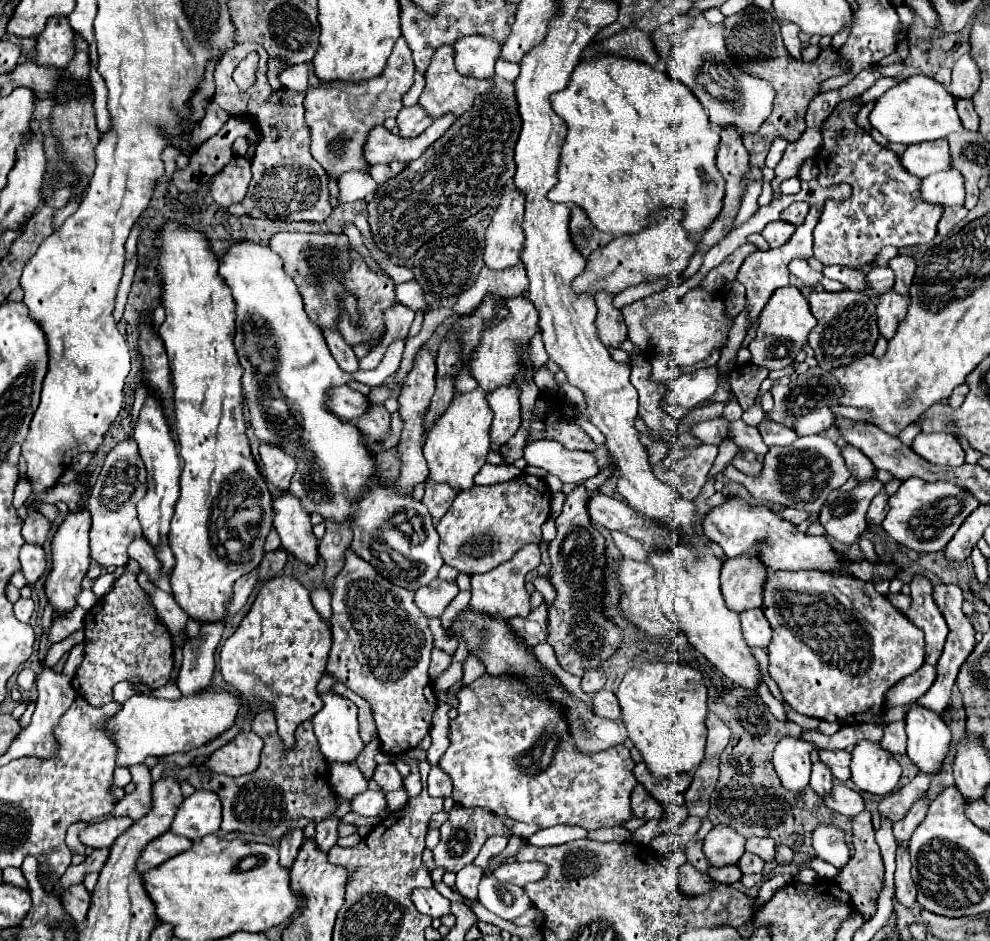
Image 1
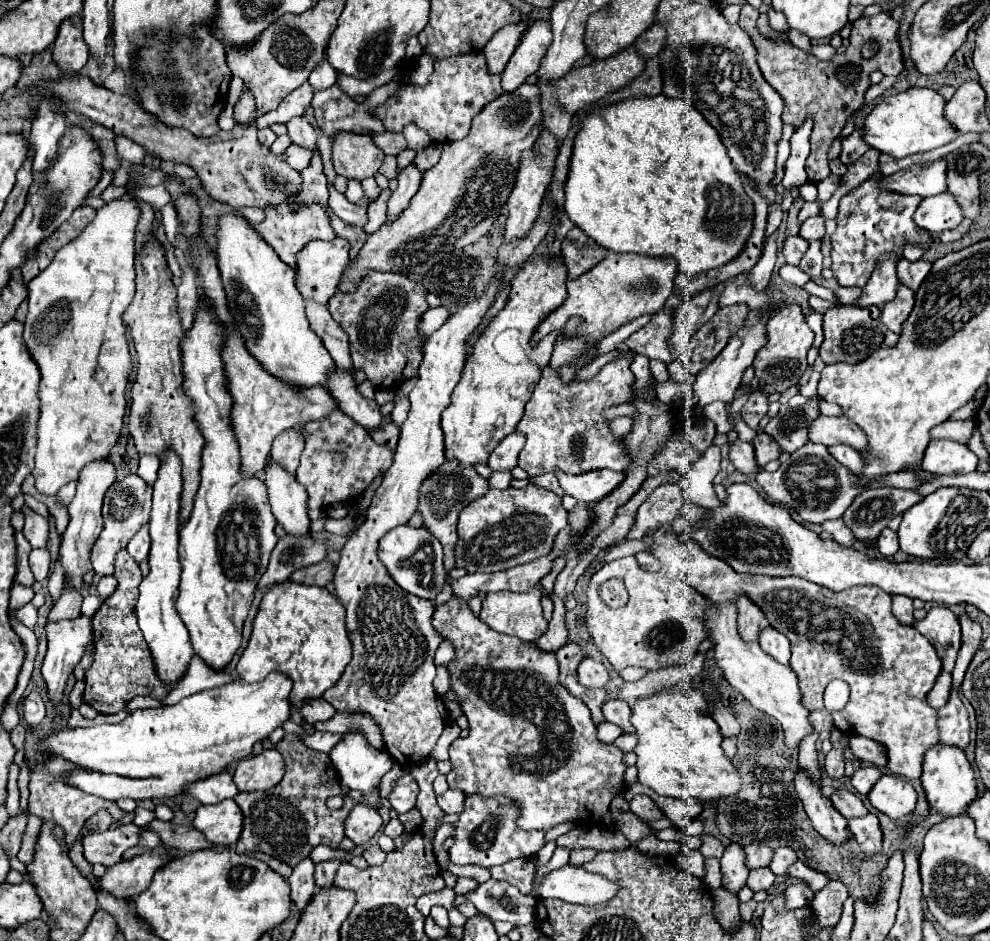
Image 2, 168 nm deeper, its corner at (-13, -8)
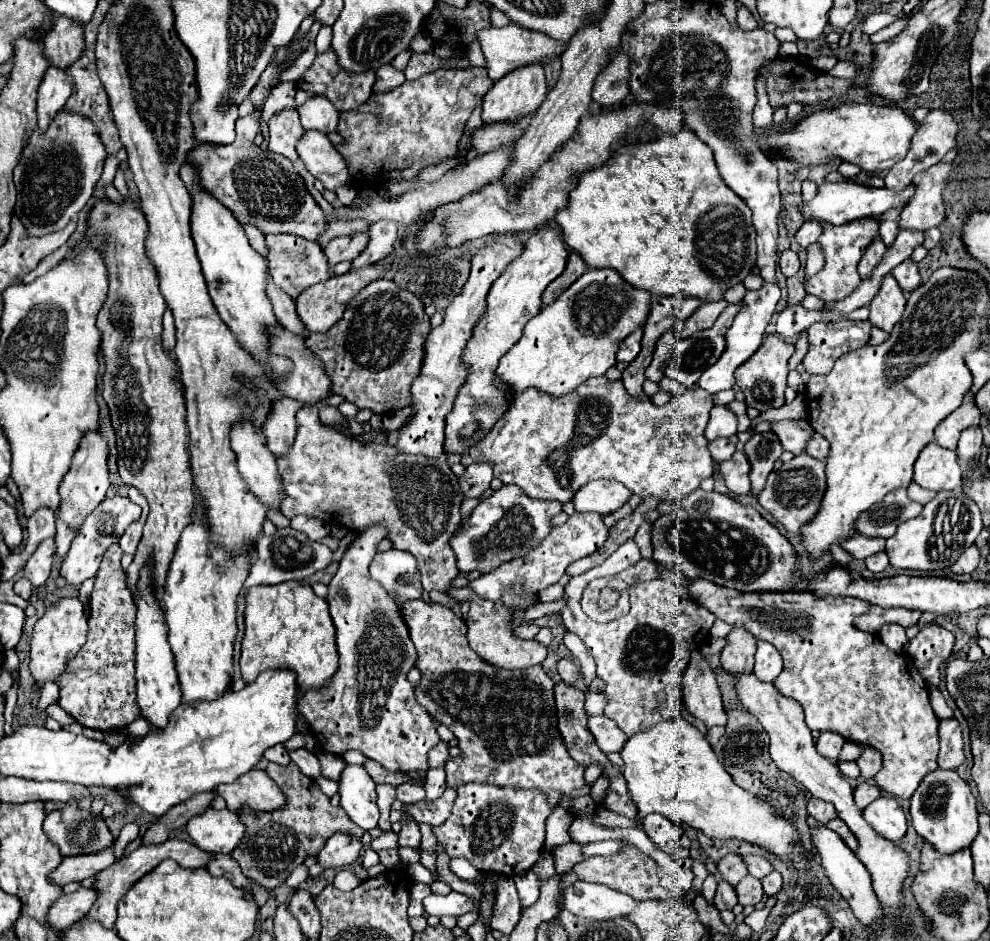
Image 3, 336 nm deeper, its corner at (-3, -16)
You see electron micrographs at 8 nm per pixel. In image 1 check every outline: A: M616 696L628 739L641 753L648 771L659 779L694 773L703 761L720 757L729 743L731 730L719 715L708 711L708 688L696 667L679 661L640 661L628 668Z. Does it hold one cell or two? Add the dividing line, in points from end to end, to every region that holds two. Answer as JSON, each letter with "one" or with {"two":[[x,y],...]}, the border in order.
{"A":{"two":[[708,711],[704,719],[707,730],[704,760]]}}

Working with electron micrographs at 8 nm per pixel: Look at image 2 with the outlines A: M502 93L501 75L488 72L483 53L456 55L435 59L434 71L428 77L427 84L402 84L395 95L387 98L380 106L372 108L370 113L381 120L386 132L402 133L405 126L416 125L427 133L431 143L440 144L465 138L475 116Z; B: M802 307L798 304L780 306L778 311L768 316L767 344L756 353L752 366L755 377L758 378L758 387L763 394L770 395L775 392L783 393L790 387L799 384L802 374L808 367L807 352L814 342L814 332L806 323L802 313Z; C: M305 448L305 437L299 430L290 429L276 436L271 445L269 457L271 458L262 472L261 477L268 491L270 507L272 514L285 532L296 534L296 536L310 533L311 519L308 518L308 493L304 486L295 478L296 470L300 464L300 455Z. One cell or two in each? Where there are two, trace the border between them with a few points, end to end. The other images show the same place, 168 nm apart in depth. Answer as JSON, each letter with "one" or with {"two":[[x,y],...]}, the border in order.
{"A":"one","B":"one","C":{"two":[[271,459],[273,458],[289,473],[294,475]]}}

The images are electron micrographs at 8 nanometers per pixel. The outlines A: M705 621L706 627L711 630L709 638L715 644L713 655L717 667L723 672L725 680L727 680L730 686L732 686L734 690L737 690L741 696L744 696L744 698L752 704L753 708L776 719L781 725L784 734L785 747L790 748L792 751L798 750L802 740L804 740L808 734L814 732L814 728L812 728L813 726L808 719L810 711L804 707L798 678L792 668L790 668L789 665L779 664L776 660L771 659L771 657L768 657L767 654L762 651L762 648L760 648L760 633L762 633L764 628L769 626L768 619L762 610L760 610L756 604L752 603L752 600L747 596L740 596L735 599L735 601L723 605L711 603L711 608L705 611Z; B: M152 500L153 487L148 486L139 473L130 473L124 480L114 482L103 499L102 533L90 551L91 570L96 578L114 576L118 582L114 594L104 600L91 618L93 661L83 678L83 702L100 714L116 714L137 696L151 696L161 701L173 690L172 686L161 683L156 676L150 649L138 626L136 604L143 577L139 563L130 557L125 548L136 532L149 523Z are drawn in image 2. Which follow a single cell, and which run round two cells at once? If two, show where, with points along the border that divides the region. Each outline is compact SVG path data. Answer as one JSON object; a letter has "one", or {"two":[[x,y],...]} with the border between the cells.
{"A":{"two":[[735,601],[736,629],[738,634],[745,640],[758,641]]},"B":{"two":[[124,547],[115,554],[113,575]]}}

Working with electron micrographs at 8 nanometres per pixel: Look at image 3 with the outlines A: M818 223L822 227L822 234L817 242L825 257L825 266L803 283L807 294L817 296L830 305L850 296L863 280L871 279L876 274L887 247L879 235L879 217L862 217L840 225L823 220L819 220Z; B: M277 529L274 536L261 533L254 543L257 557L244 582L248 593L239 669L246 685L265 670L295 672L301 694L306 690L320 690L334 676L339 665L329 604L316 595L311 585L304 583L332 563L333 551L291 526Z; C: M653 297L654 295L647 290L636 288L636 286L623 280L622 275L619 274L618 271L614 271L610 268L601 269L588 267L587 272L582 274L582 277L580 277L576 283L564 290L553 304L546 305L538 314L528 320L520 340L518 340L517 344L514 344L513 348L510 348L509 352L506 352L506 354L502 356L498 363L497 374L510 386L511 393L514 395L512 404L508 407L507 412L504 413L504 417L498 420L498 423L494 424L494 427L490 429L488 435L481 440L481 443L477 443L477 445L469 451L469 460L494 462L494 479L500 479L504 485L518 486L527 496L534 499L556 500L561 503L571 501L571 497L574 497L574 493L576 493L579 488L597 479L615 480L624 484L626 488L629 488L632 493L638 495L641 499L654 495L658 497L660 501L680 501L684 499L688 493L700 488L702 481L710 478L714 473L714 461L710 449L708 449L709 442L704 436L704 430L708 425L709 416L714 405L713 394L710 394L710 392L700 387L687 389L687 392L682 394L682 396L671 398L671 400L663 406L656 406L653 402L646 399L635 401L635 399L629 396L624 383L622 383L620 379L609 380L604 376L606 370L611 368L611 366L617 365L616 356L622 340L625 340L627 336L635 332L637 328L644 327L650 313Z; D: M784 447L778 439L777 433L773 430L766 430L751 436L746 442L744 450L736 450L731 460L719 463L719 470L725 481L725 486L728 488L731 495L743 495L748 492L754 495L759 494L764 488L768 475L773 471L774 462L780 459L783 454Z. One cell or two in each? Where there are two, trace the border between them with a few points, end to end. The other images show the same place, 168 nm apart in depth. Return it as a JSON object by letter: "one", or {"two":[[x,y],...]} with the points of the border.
{"A":{"two":[[878,234],[865,249],[865,252],[856,264],[858,277],[862,281]]},"B":{"two":[[303,582],[290,579],[282,583],[254,585],[248,589]]},"C":{"two":[[603,375],[590,377],[574,391],[564,395],[554,396],[530,386],[514,396]]},"D":{"two":[[743,451],[750,465],[749,479],[751,491]]}}

